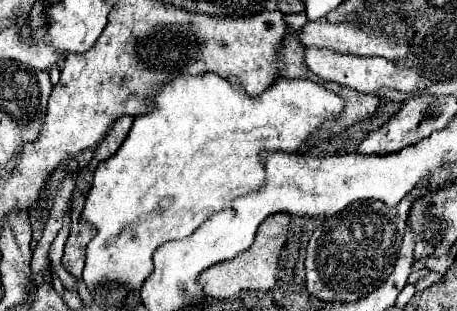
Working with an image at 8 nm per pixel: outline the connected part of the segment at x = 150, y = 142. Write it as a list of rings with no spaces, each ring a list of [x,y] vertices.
[[[205,73],[205,75],[199,75],[199,77],[181,77],[181,79],[173,79],[171,83],[161,85],[161,89],[155,95],[155,107],[151,109],[151,113],[135,117],[133,127],[131,127],[125,143],[119,147],[119,151],[113,157],[109,157],[107,161],[99,163],[99,167],[95,169],[93,187],[87,195],[87,203],[85,203],[85,209],[83,209],[83,217],[97,227],[97,235],[87,245],[87,259],[85,259],[85,269],[83,269],[83,281],[85,281],[87,289],[95,291],[97,287],[109,285],[109,283],[121,283],[123,287],[127,287],[131,291],[139,289],[143,285],[143,281],[153,271],[153,251],[161,243],[167,243],[167,241],[173,241],[173,239],[185,239],[211,213],[217,213],[217,211],[225,209],[231,199],[261,187],[261,183],[265,179],[265,171],[263,171],[263,165],[259,161],[259,151],[265,149],[265,151],[295,153],[295,151],[299,151],[299,147],[305,139],[309,139],[323,123],[331,123],[335,119],[335,115],[339,115],[341,111],[343,111],[343,99],[339,95],[327,91],[319,83],[303,81],[303,79],[277,79],[273,85],[269,85],[263,93],[259,93],[255,97],[243,93],[243,87],[239,87],[239,83],[231,83],[229,79],[223,79],[221,75],[215,75],[215,73]]]

